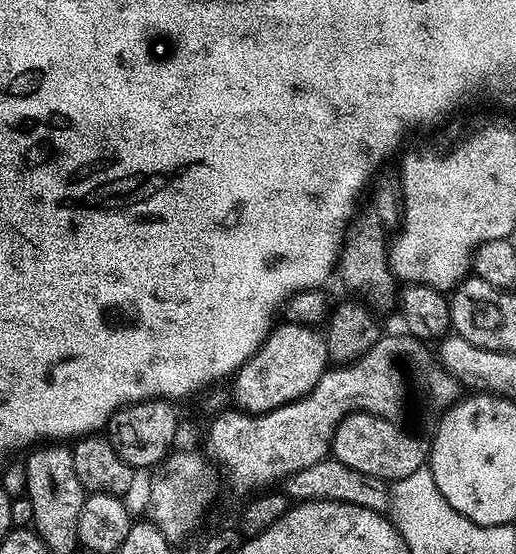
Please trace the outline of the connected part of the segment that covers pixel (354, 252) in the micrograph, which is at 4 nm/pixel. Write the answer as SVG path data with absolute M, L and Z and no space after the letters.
M373 214L359 215L350 221L350 227L346 230L346 239L342 242L340 259L336 265L336 276L342 279L342 284L350 292L355 292L357 299L375 313L386 312L396 304L396 281L394 273L390 271L390 253L388 251L388 232L382 227L382 223Z

